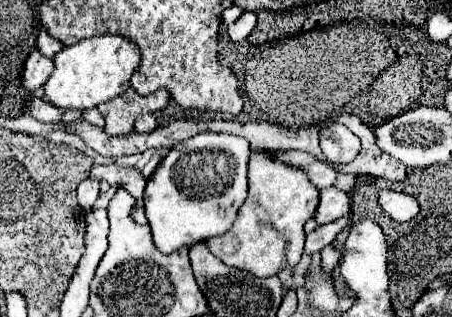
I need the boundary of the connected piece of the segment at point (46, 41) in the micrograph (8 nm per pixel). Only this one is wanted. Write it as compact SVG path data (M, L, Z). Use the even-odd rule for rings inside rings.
M46 29L40 31L40 37L38 37L38 51L40 51L42 55L54 57L54 55L56 55L58 51L62 51L62 49L64 49L64 45L62 45L60 41L52 39L52 37L46 33Z

